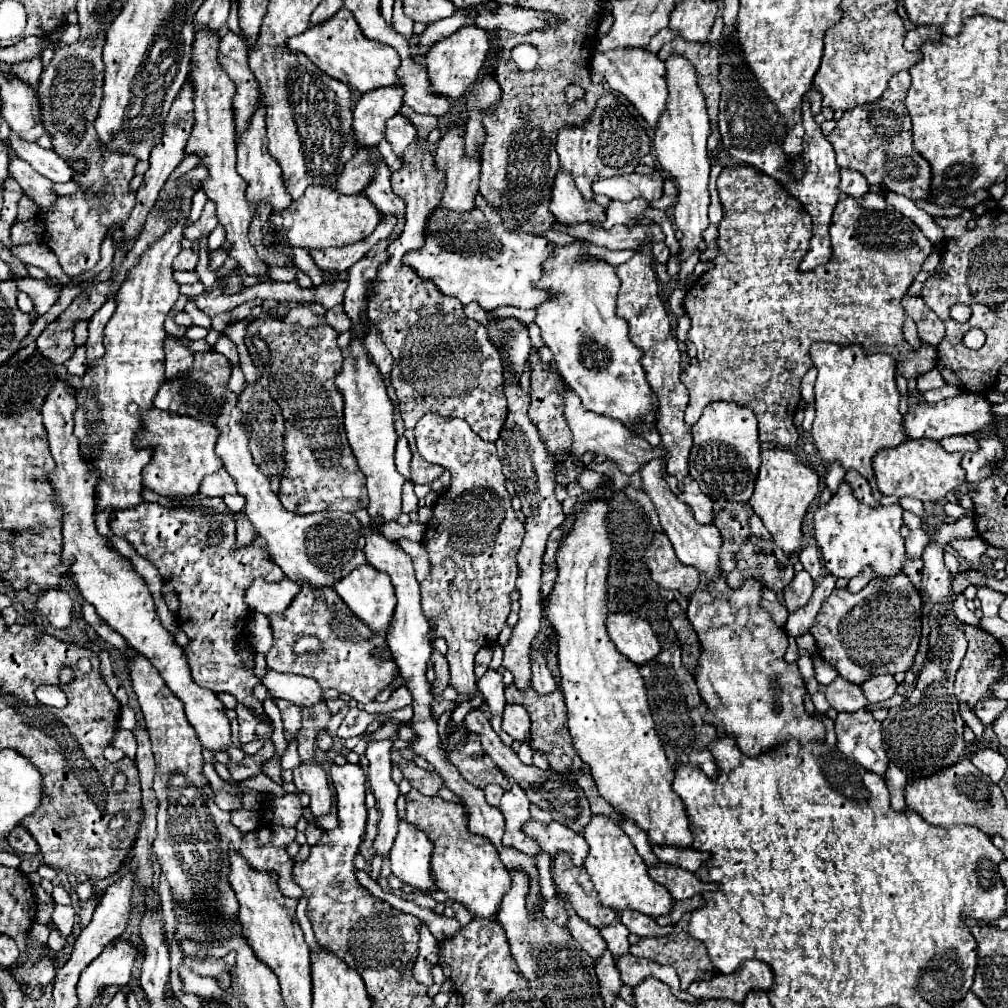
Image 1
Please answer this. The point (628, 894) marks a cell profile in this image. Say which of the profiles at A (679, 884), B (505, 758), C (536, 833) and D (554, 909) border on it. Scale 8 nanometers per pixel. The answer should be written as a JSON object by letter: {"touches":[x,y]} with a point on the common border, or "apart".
{"A":{"touches":[662,885]},"B":{"touches":[587,823]},"C":{"touches":[588,849]},"D":"apart"}

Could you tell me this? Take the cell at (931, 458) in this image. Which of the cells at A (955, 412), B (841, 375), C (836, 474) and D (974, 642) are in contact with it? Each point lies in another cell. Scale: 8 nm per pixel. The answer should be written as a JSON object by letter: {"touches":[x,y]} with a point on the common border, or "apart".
{"A":{"touches":[924,438]},"B":{"touches":[880,450]},"C":"apart","D":"apart"}

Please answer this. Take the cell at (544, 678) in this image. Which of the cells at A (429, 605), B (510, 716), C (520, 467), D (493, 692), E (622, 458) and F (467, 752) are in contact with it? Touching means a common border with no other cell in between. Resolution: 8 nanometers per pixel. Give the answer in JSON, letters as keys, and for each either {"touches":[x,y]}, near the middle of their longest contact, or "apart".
{"A":"apart","B":"apart","C":{"touches":[530,664]},"D":"apart","E":"apart","F":"apart"}

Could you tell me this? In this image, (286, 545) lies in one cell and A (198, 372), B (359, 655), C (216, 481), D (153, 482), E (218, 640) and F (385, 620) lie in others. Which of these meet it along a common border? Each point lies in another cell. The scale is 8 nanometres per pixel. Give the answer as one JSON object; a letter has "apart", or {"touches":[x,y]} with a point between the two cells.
{"A":{"touches":[222,406]},"B":{"touches":[315,589]},"C":{"touches":[231,478]},"D":{"touches":[215,445]},"E":{"touches":[270,554]},"F":{"touches":[348,574]}}

